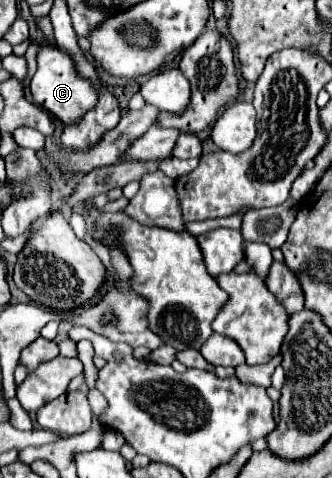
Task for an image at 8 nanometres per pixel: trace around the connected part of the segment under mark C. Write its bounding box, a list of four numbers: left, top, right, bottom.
[29,44,97,124]

